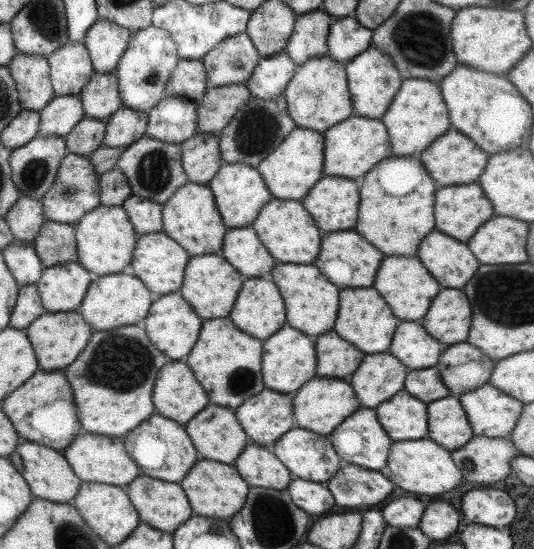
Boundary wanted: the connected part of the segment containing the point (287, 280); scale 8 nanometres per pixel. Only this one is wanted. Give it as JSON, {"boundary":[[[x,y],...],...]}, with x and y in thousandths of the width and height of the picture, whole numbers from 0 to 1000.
{"boundary":[[[515,479],[507,495],[511,515],[519,519],[534,556],[534,592],[590,616],[624,596],[631,577],[631,537],[635,526],[616,515],[586,483]]]}

